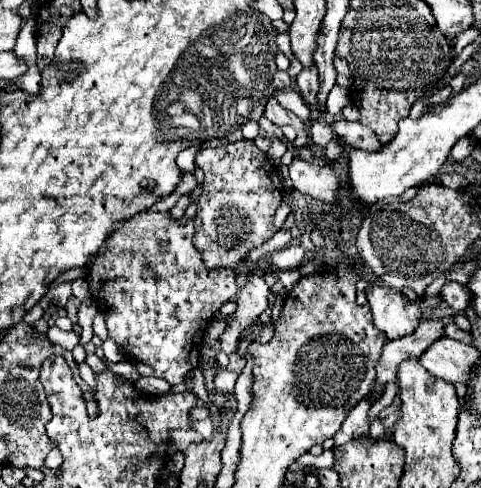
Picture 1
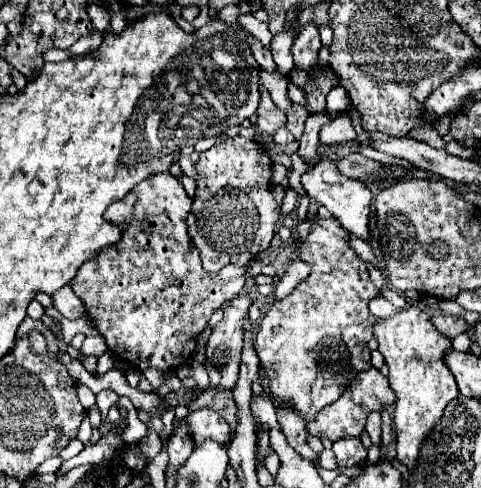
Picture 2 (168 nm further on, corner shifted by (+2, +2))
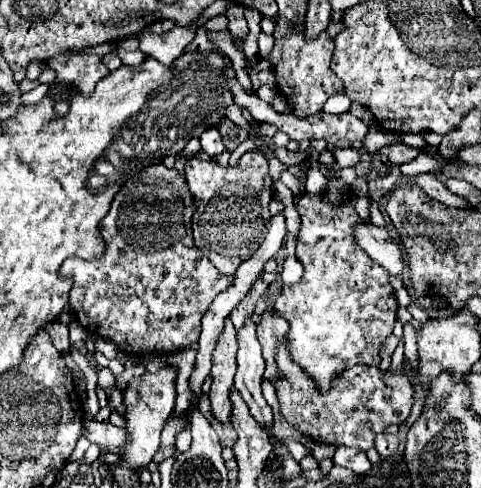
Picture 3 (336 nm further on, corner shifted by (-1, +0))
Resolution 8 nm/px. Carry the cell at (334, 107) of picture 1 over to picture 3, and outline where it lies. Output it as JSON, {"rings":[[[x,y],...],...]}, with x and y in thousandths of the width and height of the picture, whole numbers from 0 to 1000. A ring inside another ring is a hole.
{"rings":[[[699,193],[699,197],[690,197],[690,201],[678,209],[674,230],[694,230],[694,234],[719,230],[719,225],[728,221],[728,209],[732,209],[732,205],[728,205],[719,193]]]}

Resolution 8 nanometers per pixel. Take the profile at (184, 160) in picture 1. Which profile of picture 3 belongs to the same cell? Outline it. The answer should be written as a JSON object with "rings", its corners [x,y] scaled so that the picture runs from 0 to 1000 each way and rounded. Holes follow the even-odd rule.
{"rings":[[[437,262],[428,266],[428,275],[420,275],[416,283],[416,295],[420,295],[420,307],[445,324],[445,320],[457,320],[466,311],[466,291],[462,291],[462,279],[449,262]]]}

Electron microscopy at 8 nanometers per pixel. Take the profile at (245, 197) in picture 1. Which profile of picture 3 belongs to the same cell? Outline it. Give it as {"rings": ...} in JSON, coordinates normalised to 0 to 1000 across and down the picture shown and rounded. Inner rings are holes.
{"rings":[[[536,303],[511,311],[491,340],[474,340],[474,344],[462,344],[449,328],[416,332],[407,324],[395,324],[387,332],[383,365],[391,373],[407,422],[407,434],[399,443],[399,475],[412,512],[449,545],[457,561],[486,561],[495,545],[511,529],[520,529],[520,520],[528,520],[528,512],[536,508],[536,500],[553,480],[553,459],[561,451],[557,418],[565,410],[565,365],[557,361],[557,324]]]}

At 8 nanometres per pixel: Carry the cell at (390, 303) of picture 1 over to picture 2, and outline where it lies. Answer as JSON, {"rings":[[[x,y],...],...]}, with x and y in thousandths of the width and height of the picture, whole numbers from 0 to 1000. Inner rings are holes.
{"rings":[[[867,627],[830,635],[813,652],[792,652],[780,664],[780,693],[788,701],[784,717],[796,725],[800,746],[809,750],[813,795],[825,807],[817,848],[825,943],[859,963],[884,893],[921,852],[925,832],[954,811],[946,775],[925,746],[929,721],[942,717],[938,693],[921,689],[904,668],[896,668],[896,652]]]}

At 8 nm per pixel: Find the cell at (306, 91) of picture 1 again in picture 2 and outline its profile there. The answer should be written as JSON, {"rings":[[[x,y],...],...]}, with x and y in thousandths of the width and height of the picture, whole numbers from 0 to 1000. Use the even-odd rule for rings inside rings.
{"rings":[[[642,45],[638,53],[630,53],[626,70],[617,74],[613,90],[609,90],[609,119],[613,131],[630,143],[642,143],[655,131],[659,107],[667,98],[667,82],[663,82],[663,57],[659,49]]]}

